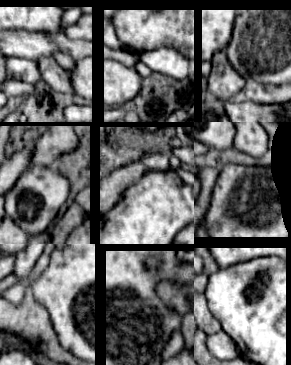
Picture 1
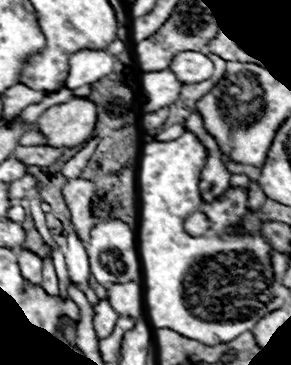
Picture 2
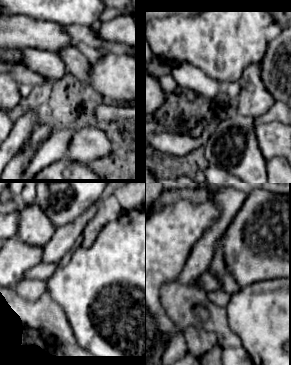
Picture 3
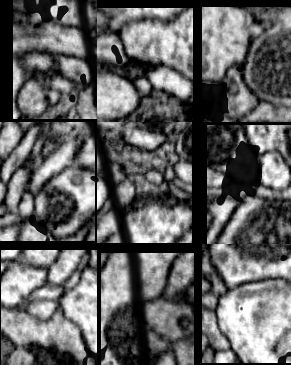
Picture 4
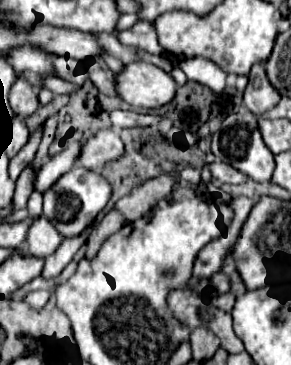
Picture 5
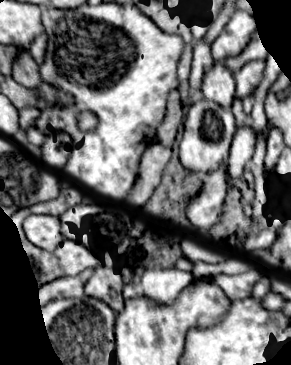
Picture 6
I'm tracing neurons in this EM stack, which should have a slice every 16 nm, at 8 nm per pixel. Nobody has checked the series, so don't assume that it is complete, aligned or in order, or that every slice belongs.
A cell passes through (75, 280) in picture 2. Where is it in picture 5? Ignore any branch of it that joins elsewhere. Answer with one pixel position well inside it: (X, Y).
(54, 168)

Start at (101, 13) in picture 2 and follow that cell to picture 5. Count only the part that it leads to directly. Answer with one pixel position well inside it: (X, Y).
(242, 31)

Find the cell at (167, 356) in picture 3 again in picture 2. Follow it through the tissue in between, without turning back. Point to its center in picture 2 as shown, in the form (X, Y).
(282, 261)

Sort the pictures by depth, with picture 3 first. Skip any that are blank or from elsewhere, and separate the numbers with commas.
3, 4, 5, 1, 6, 2

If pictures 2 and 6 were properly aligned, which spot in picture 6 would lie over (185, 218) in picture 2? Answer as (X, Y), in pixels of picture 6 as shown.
(93, 130)

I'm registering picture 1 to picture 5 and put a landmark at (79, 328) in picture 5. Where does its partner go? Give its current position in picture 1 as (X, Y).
(58, 319)

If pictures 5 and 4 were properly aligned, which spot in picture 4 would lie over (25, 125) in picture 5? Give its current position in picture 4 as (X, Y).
(18, 128)

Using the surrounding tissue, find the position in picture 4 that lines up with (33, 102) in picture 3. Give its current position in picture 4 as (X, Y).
(61, 107)

